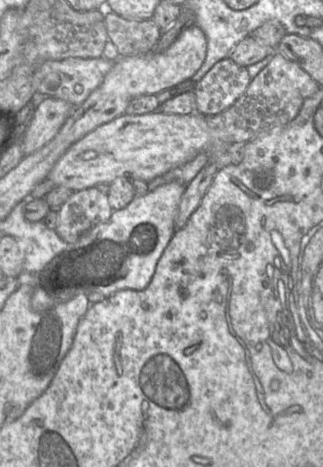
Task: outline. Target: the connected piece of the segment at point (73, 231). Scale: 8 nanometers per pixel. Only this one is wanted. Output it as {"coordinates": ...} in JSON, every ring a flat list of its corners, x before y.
{"coordinates":[[97,187,74,191,58,209,55,230,63,241,73,244,85,232,107,221,112,212,107,195]]}

